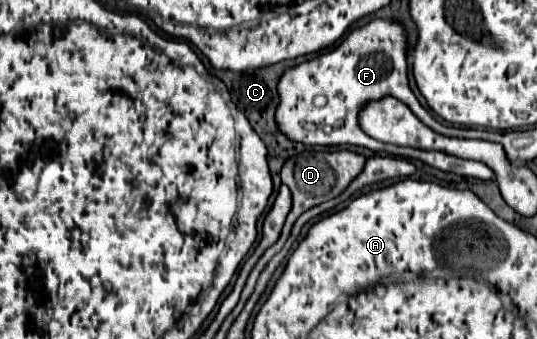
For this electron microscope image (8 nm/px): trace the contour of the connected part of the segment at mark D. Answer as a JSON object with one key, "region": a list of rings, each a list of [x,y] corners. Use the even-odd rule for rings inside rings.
{"region":[[[305,150],[305,152],[289,158],[285,162],[283,170],[281,170],[281,180],[283,180],[283,184],[289,186],[289,190],[293,194],[293,208],[291,208],[291,214],[285,220],[285,226],[283,226],[281,234],[289,234],[295,220],[305,210],[309,210],[313,206],[319,206],[319,204],[323,204],[327,200],[337,198],[351,184],[351,180],[355,180],[363,172],[365,162],[367,162],[365,156],[349,152],[349,150],[335,150],[335,152],[329,152],[329,150]]]}

